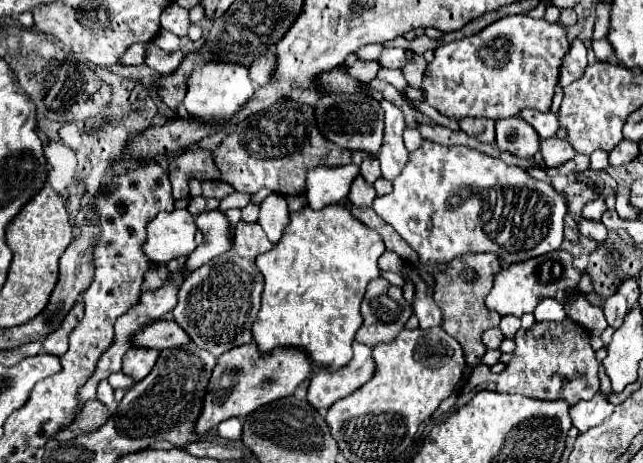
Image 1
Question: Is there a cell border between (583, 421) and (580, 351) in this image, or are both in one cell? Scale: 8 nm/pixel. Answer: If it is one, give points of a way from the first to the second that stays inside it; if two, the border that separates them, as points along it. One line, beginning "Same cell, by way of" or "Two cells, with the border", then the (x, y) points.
Two cells, with the border (571, 406), (580, 401), (592, 399), (599, 391), (601, 379), (599, 379), (598, 371), (601, 364)

